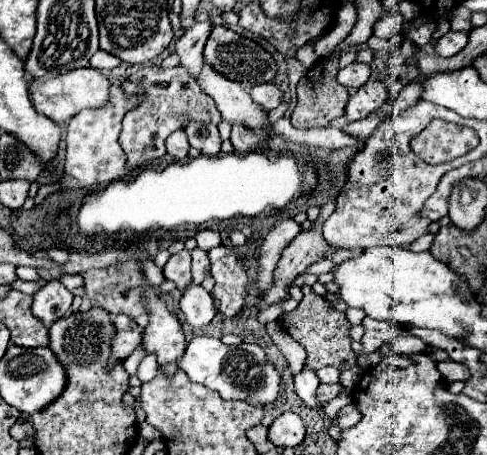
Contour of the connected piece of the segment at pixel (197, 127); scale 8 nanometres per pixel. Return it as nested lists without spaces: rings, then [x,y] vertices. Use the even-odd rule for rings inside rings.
[[[189,123],[189,127],[185,129],[189,145],[199,149],[201,155],[219,155],[221,149],[221,137],[219,137],[219,129],[215,125],[203,125],[203,123]]]

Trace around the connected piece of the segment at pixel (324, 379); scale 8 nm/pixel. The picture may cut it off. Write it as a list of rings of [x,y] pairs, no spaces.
[[[323,367],[317,371],[317,377],[321,383],[339,383],[339,369],[333,369],[333,367]]]

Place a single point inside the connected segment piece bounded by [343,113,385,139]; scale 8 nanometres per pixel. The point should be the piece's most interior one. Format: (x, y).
(364, 128)

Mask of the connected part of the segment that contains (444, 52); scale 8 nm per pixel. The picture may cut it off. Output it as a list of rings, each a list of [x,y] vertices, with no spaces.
[[[449,31],[435,43],[435,53],[439,53],[441,57],[453,57],[465,47],[465,43],[467,43],[467,33]]]

